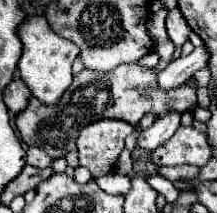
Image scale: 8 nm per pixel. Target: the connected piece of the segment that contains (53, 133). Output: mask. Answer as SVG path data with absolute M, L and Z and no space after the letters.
M120 64L110 72L84 70L74 76L70 88L56 106L46 106L36 98L30 98L30 106L16 114L16 128L28 146L42 148L50 158L62 158L76 150L76 138L82 126L102 118L118 118L136 126L148 112L154 116L162 116L166 110L184 114L196 106L198 88L200 86L190 80L174 90L162 90L158 86L158 74L142 64Z

